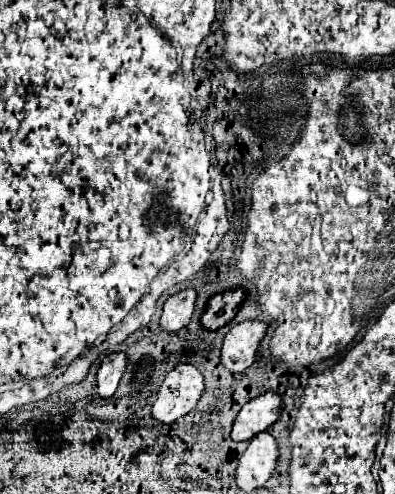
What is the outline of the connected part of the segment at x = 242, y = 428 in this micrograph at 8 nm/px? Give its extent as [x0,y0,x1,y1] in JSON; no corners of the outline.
[230,391,282,441]

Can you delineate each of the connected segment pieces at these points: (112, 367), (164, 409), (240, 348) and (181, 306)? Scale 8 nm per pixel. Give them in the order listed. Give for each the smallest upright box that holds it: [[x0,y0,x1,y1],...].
[[98,353,128,397],[152,365,204,423],[222,321,268,373],[160,289,196,333]]

